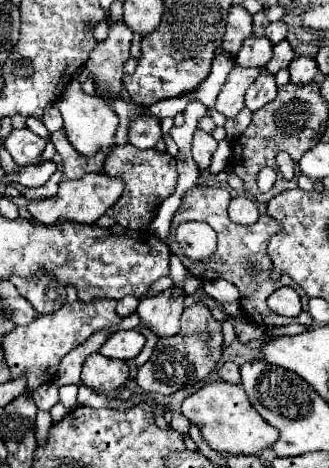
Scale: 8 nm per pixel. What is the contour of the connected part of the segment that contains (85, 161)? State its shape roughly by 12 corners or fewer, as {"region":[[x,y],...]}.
{"region":[[65,131],[51,133],[55,151],[63,159],[63,179],[99,173],[105,153],[81,157]]}

